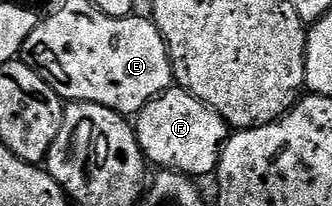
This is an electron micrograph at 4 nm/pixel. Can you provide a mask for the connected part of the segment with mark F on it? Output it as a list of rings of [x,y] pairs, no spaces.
[[[180,86],[168,88],[166,92],[160,92],[155,99],[147,102],[147,106],[143,106],[141,111],[136,113],[135,131],[141,152],[150,165],[158,164],[156,166],[158,169],[166,172],[180,172],[181,175],[190,178],[212,177],[216,173],[221,151],[225,149],[225,141],[231,135],[230,125],[225,123],[214,108],[204,104],[202,100],[195,98]]]

